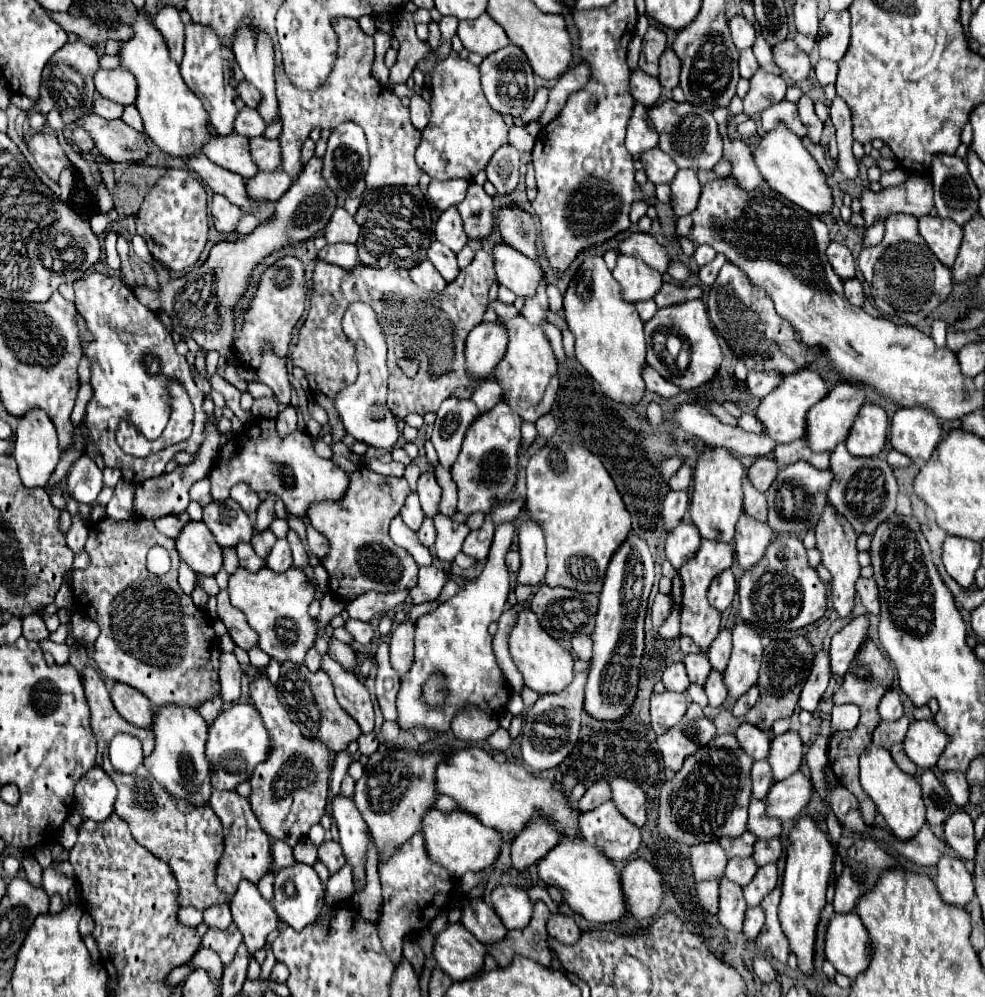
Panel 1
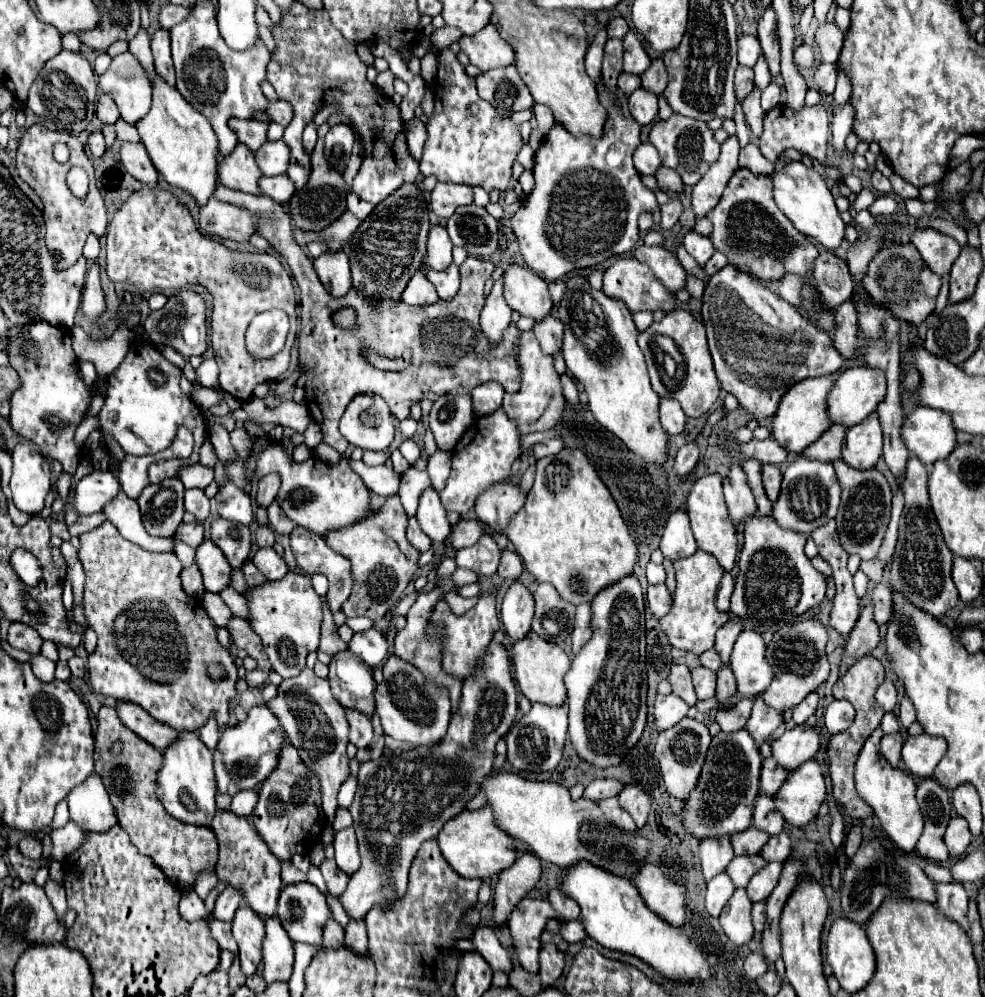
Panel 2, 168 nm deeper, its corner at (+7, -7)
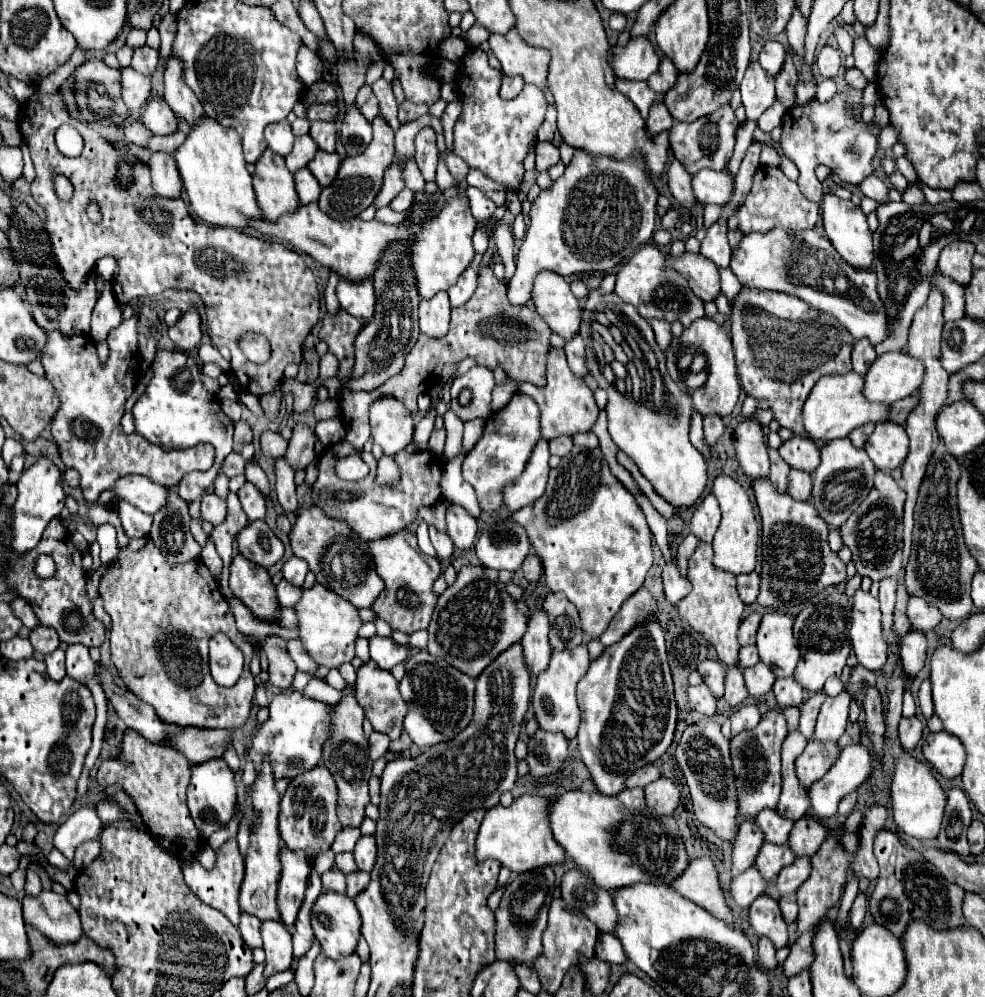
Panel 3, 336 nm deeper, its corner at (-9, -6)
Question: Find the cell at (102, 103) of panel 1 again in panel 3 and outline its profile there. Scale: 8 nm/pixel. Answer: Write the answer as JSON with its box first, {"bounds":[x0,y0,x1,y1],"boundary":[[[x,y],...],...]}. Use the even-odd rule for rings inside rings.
{"bounds":[122,67,152,113],"boundary":[[[132,67],[122,69],[122,99],[132,113],[138,113],[150,99],[152,77],[140,75]]]}

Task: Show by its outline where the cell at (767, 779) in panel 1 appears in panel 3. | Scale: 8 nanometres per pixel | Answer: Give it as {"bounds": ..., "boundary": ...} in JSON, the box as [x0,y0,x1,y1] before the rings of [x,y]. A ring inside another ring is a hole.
{"bounds":[796,739,840,787],"boundary":[[[810,739],[804,753],[796,759],[796,773],[798,773],[800,783],[810,787],[816,779],[826,775],[828,767],[832,767],[838,755],[840,755],[838,743]]]}

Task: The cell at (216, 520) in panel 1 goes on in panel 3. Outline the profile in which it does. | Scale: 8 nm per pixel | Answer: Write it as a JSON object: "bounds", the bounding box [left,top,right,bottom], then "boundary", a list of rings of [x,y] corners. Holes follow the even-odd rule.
{"bounds":[238,521,284,569],"boundary":[[[252,521],[244,527],[238,535],[238,549],[248,561],[258,563],[264,569],[276,565],[284,555],[282,541],[272,533],[266,521]]]}

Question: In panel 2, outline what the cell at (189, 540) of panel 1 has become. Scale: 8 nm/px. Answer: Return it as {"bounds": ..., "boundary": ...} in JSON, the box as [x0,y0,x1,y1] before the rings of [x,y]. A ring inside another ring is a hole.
{"bounds":[194,540,230,592],"boundary":[[[204,540],[204,544],[200,544],[200,548],[196,548],[194,560],[200,568],[200,574],[204,576],[204,586],[208,592],[220,592],[222,588],[228,586],[230,564],[224,558],[224,554],[220,552],[220,548],[216,548],[216,544],[212,544],[212,540]]]}

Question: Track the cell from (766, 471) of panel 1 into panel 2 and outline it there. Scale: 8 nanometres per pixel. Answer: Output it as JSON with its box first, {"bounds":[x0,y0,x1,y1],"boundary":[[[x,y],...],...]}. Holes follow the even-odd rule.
{"bounds":[762,464,782,502],"boundary":[[[764,464],[762,466],[762,484],[764,484],[764,490],[766,490],[766,496],[774,502],[778,498],[778,492],[780,492],[780,480],[782,480],[782,474],[776,466],[772,464]]]}

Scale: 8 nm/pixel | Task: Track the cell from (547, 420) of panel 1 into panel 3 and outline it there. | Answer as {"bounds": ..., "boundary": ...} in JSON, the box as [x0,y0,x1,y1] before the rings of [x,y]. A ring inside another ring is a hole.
{"bounds":[550,437,574,457],"boundary":[[[556,437],[550,441],[550,453],[558,455],[558,457],[568,455],[568,451],[572,451],[572,447],[574,447],[574,443],[570,437]]]}

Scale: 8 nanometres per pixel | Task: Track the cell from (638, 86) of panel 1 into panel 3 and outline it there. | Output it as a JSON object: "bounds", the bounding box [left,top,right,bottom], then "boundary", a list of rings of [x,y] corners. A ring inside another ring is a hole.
{"bounds":[646,103,674,137],"boundary":[[[654,103],[650,109],[650,115],[646,119],[646,129],[652,137],[656,137],[662,131],[670,131],[670,127],[674,125],[672,115],[668,113],[668,109],[664,107],[664,103]]]}

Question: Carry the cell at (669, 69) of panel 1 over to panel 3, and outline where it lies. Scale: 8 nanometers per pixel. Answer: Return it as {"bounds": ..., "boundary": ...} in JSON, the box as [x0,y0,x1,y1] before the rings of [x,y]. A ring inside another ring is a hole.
{"bounds":[648,57,678,95],"boundary":[[[664,57],[660,61],[660,69],[648,79],[648,85],[652,91],[664,95],[676,83],[676,77],[678,77],[678,71],[676,71],[674,63],[668,57]]]}

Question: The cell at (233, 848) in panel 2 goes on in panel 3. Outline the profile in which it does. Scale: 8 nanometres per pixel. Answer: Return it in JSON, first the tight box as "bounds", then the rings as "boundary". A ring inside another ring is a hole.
{"bounds":[278,847,310,927],"boundary":[[[282,847],[280,861],[282,861],[282,877],[278,887],[278,907],[284,923],[292,927],[304,903],[306,885],[310,877],[310,863],[302,851],[294,853],[288,847]]]}

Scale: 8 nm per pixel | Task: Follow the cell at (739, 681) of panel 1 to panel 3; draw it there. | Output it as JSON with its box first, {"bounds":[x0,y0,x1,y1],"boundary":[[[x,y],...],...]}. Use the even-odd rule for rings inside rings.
{"bounds":[756,613,800,679],"boundary":[[[766,613],[758,629],[756,645],[760,651],[760,661],[770,665],[778,679],[792,675],[800,659],[800,649],[796,647],[792,625],[792,615]]]}

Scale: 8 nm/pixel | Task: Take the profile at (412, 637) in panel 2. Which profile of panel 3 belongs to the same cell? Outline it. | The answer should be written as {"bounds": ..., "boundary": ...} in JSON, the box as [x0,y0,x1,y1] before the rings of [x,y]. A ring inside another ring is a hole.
{"bounds":[428,565,526,677],"boundary":[[[464,565],[458,579],[448,587],[434,609],[428,633],[428,651],[470,677],[478,677],[500,653],[518,643],[526,631],[526,617],[514,605],[496,569]]]}

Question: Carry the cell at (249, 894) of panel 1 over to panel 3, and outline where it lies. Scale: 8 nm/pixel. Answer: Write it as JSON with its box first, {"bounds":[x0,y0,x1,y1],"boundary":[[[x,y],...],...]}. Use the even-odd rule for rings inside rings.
{"bounds":[262,921,292,977],"boundary":[[[264,921],[262,925],[262,939],[266,951],[264,963],[264,977],[290,969],[292,963],[292,935],[288,933],[286,925],[278,921]]]}

